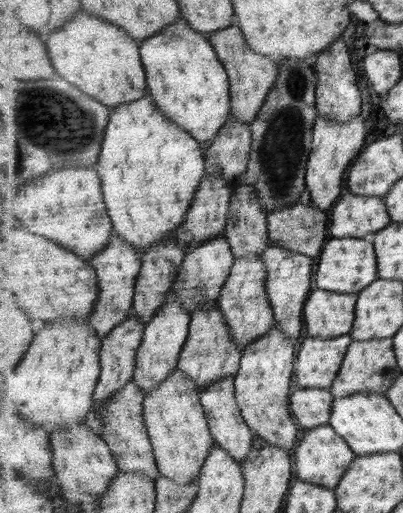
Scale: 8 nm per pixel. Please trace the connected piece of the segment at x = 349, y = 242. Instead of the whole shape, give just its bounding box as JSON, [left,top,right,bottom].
[313,239,377,294]

